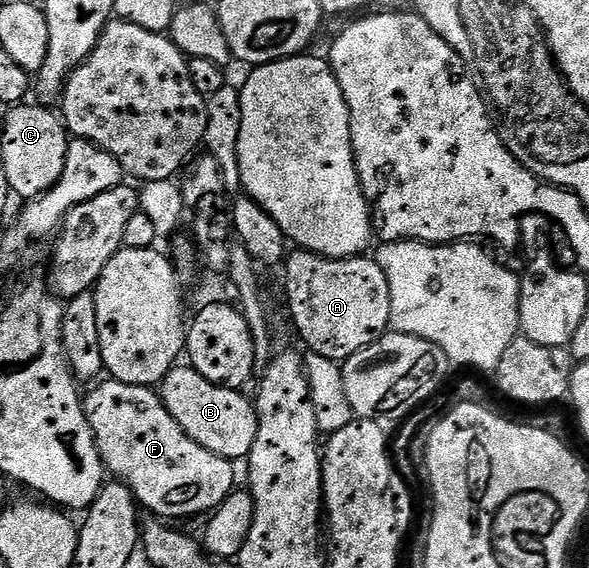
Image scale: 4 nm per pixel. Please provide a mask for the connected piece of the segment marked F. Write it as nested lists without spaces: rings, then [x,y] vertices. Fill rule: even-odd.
[[[105,380],[83,402],[103,466],[128,485],[137,502],[151,514],[158,515],[162,510],[188,517],[217,509],[235,490],[235,464],[192,440],[151,386]],[[162,493],[167,493],[165,501]]]

